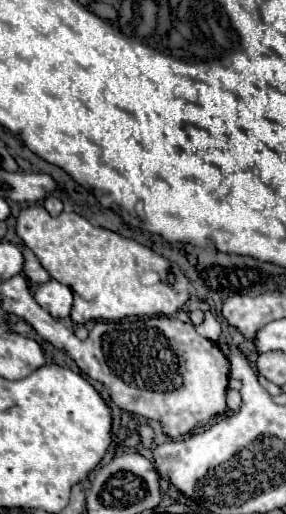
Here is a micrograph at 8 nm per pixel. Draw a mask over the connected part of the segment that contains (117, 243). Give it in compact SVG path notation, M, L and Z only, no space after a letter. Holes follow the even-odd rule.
M30 206L20 212L16 232L46 272L74 292L70 315L74 324L89 320L117 321L124 316L172 316L190 300L190 280L176 262L160 258L132 238L94 226L76 212L62 212L54 218L46 208ZM160 274L164 274L164 280L142 280L146 276L162 278Z

